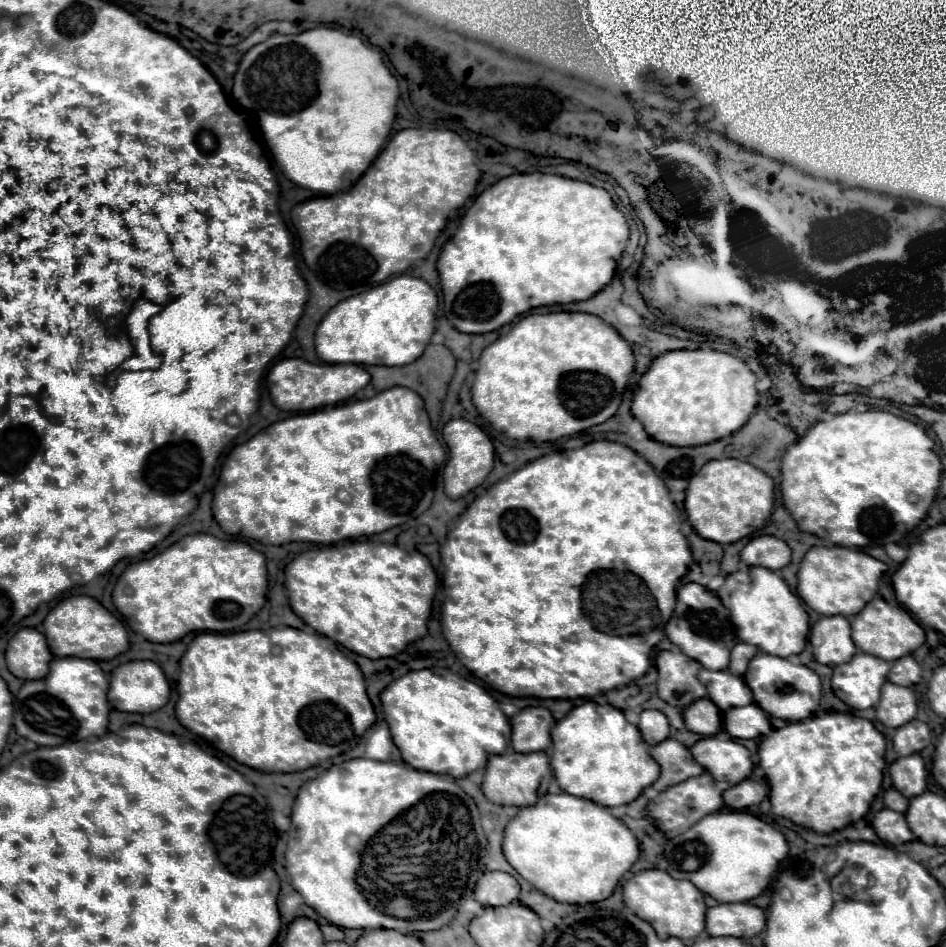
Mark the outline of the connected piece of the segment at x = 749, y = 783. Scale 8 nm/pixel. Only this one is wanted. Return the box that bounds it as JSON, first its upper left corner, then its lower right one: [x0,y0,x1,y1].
[723,778,769,810]

